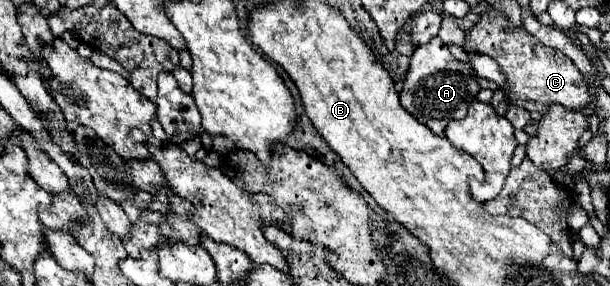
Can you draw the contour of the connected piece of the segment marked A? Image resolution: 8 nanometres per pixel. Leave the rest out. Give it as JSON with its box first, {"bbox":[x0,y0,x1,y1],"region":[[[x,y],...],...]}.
{"bbox":[401,36,481,136],"region":[[[433,36],[427,44],[415,48],[411,56],[411,66],[401,92],[401,106],[421,124],[425,124],[433,134],[441,136],[451,120],[463,118],[467,114],[467,108],[477,100],[479,90],[481,86],[471,64],[457,60],[439,40],[439,36]]]}

